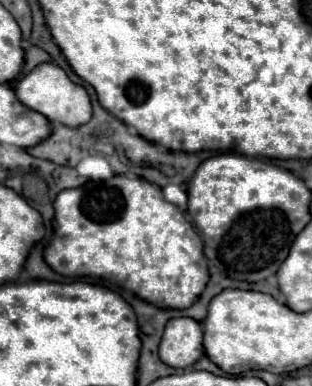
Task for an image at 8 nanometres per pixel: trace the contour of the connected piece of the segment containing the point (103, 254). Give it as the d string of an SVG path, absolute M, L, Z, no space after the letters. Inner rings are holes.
M113 175L111 179L105 179L105 181L89 181L85 183L83 187L75 187L75 189L65 189L61 191L57 197L55 197L55 233L49 241L49 245L45 247L43 251L43 257L47 261L47 265L57 271L59 275L65 275L65 277L109 277L111 281L115 281L119 287L123 289L129 289L133 291L135 295L139 295L141 299L157 305L157 307L169 307L169 309L187 309L193 305L193 301L203 293L207 281L209 281L209 271L207 271L207 259L203 255L203 241L201 237L195 233L193 225L185 219L183 211L165 201L163 199L163 193L161 193L161 187L155 185L155 183L149 183L141 177L125 177L125 175Z

